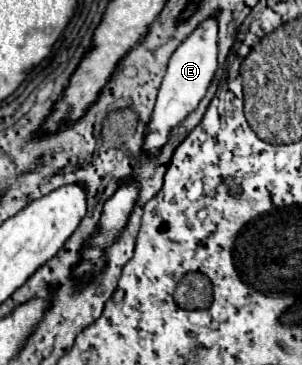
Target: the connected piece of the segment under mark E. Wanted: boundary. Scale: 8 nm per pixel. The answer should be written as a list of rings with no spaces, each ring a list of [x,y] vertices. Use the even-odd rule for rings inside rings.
[[[206,18],[180,44],[180,48],[176,48],[176,52],[170,58],[168,72],[166,72],[164,82],[162,82],[160,92],[158,92],[154,116],[152,116],[150,126],[148,126],[148,134],[146,134],[146,142],[144,142],[146,152],[158,154],[164,148],[164,144],[168,142],[170,130],[176,124],[180,124],[180,120],[184,120],[198,106],[198,102],[204,98],[204,94],[206,94],[206,90],[214,78],[214,72],[216,72],[216,64],[218,64],[216,58],[218,58],[218,20]]]

